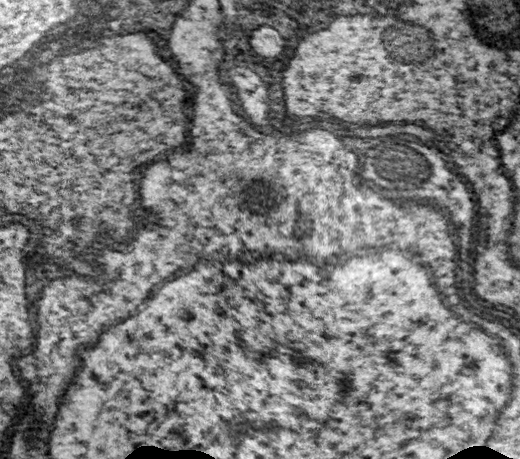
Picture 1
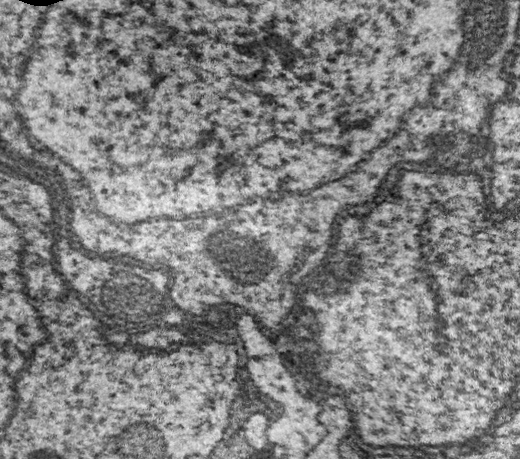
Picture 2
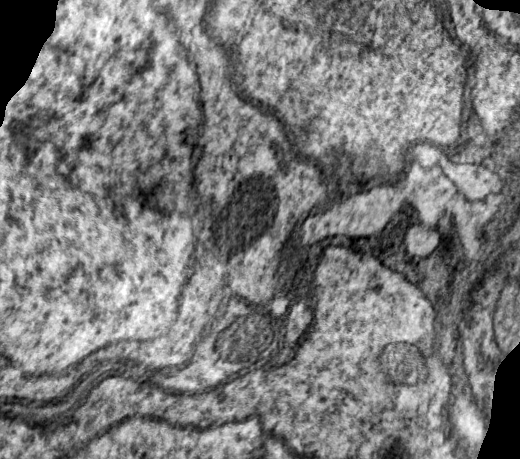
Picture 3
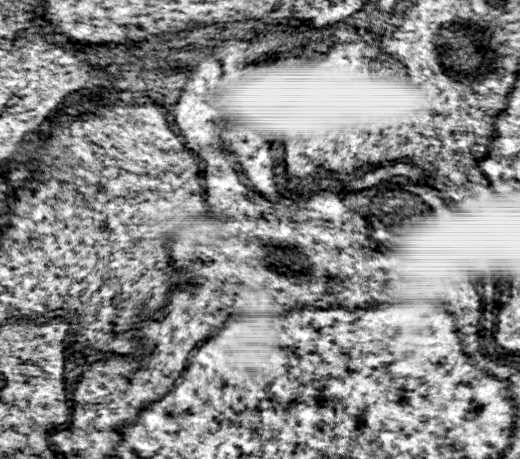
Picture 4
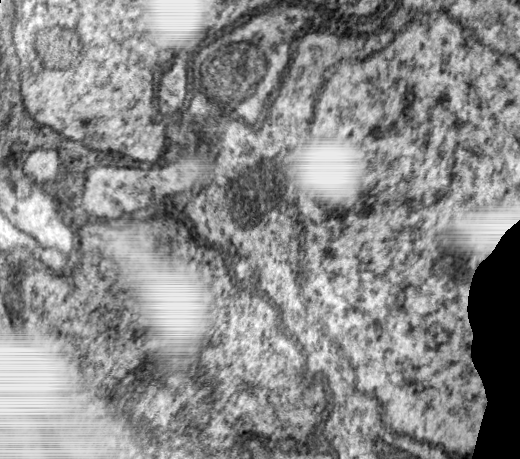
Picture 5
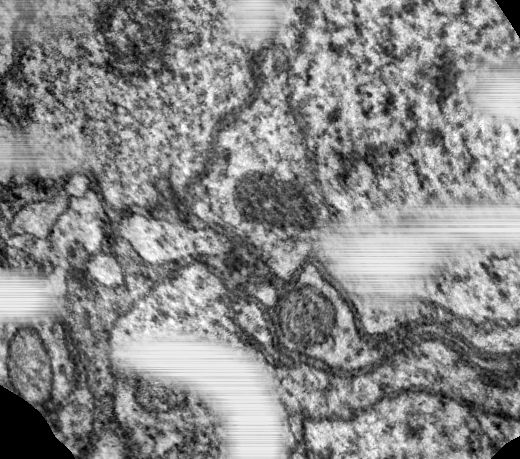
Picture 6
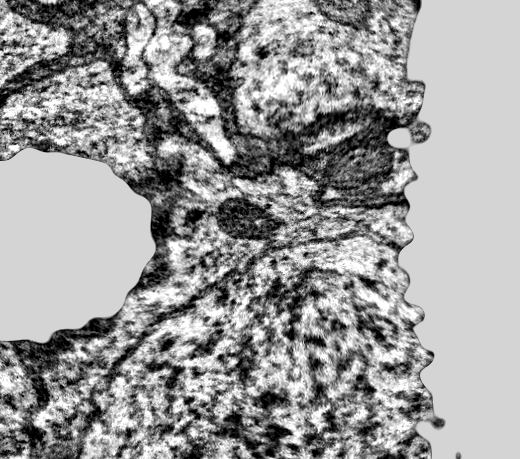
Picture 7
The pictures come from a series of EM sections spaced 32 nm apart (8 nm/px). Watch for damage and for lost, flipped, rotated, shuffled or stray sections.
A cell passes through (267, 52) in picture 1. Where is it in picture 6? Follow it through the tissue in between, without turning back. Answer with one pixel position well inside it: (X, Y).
(107, 270)

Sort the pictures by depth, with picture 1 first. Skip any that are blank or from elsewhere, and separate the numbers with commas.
1, 4, 7, 2, 3, 6, 5

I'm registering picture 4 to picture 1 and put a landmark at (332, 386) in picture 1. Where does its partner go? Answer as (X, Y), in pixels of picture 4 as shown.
(348, 423)

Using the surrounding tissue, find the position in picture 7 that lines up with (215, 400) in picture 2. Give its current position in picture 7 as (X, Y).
(256, 56)

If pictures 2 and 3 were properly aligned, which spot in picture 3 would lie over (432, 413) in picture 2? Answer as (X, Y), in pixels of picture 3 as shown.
(433, 83)

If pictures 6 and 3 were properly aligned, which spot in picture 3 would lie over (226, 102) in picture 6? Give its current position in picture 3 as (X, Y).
(265, 92)

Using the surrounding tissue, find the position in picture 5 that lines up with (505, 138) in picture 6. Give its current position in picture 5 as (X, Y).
(514, 167)

